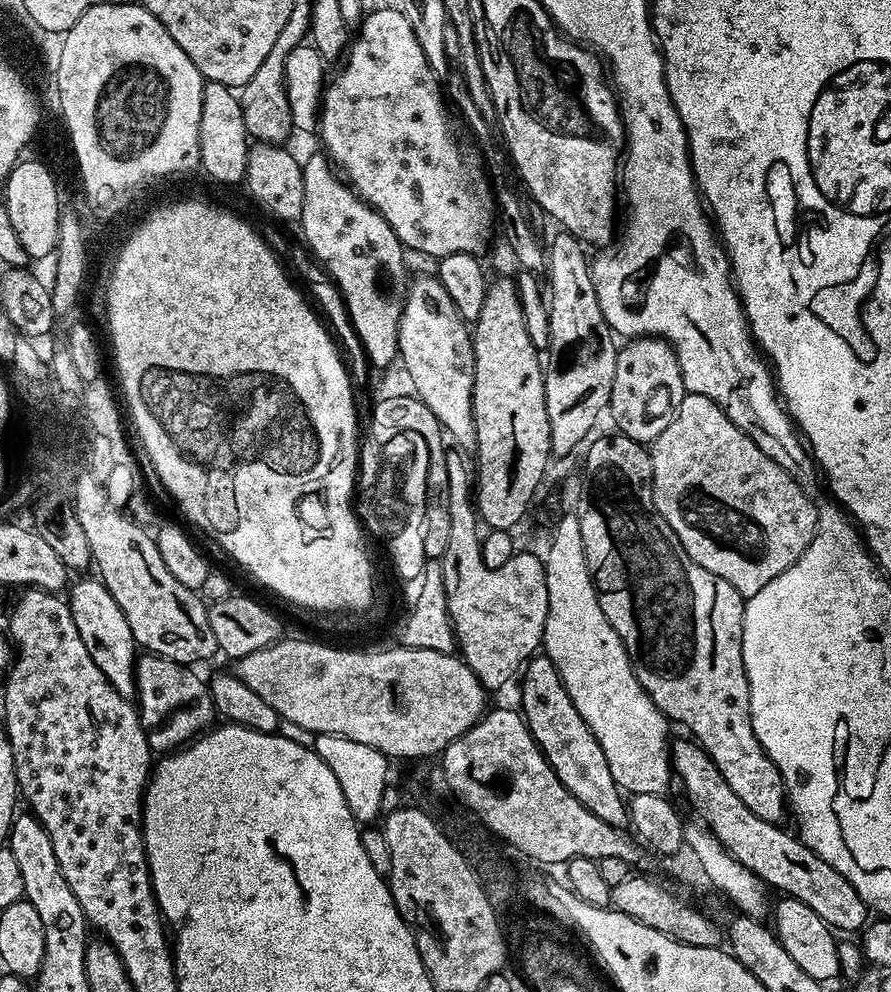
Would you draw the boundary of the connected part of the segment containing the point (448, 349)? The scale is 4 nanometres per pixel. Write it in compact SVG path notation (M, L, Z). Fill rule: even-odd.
M435 275L420 276L409 283L406 295L402 301L400 314L400 329L398 330L398 356L410 370L410 378L414 378L414 390L421 402L425 403L433 412L446 412L462 408L472 408L472 379L476 369L476 353L472 350L473 337L470 328L463 317L457 315L454 302L443 288L443 284ZM452 328L452 336L444 336Z

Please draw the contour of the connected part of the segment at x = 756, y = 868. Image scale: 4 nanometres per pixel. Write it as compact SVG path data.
M688 738L674 740L670 744L670 768L675 779L676 776L680 779L689 806L704 819L703 827L711 832L713 838L735 860L742 862L746 870L755 874L761 885L768 887L769 884L785 897L802 902L802 906L810 906L810 910L814 910L814 914L818 914L818 918L837 933L859 933L869 923L868 905L836 870L815 856L791 831L783 832L783 827L766 822L758 818L758 814L746 810L742 798L726 786L722 774L699 744Z

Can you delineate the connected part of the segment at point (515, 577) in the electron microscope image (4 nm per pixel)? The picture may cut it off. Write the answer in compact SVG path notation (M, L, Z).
M455 446L446 447L445 456L450 522L446 550L438 563L444 579L448 620L464 664L477 676L481 687L491 690L502 687L541 651L548 617L544 562L534 554L520 550L498 569L488 569L483 564L476 528L468 517L474 496L470 464L468 468L465 453Z

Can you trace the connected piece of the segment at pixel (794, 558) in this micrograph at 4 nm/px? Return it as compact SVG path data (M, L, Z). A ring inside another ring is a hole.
M693 392L687 393L682 398L670 426L666 426L666 430L662 430L662 434L658 434L658 438L651 441L650 455L652 458L652 497L658 514L662 514L662 518L666 518L670 530L674 530L686 555L694 562L698 562L698 566L710 570L710 574L730 582L730 586L734 586L734 590L738 590L740 596L747 598L758 594L758 590L762 590L762 586L766 586L766 582L778 578L778 574L782 574L790 566L794 566L794 562L798 562L798 558L812 541L812 535L816 533L817 501L812 501L808 497L811 495L800 487L799 482L791 474L782 470L782 466L778 466L778 462L766 458L766 454L762 454L762 450L758 450L756 443L744 431L736 428L734 422L730 422L730 418L720 409L720 406L710 402L710 398Z

